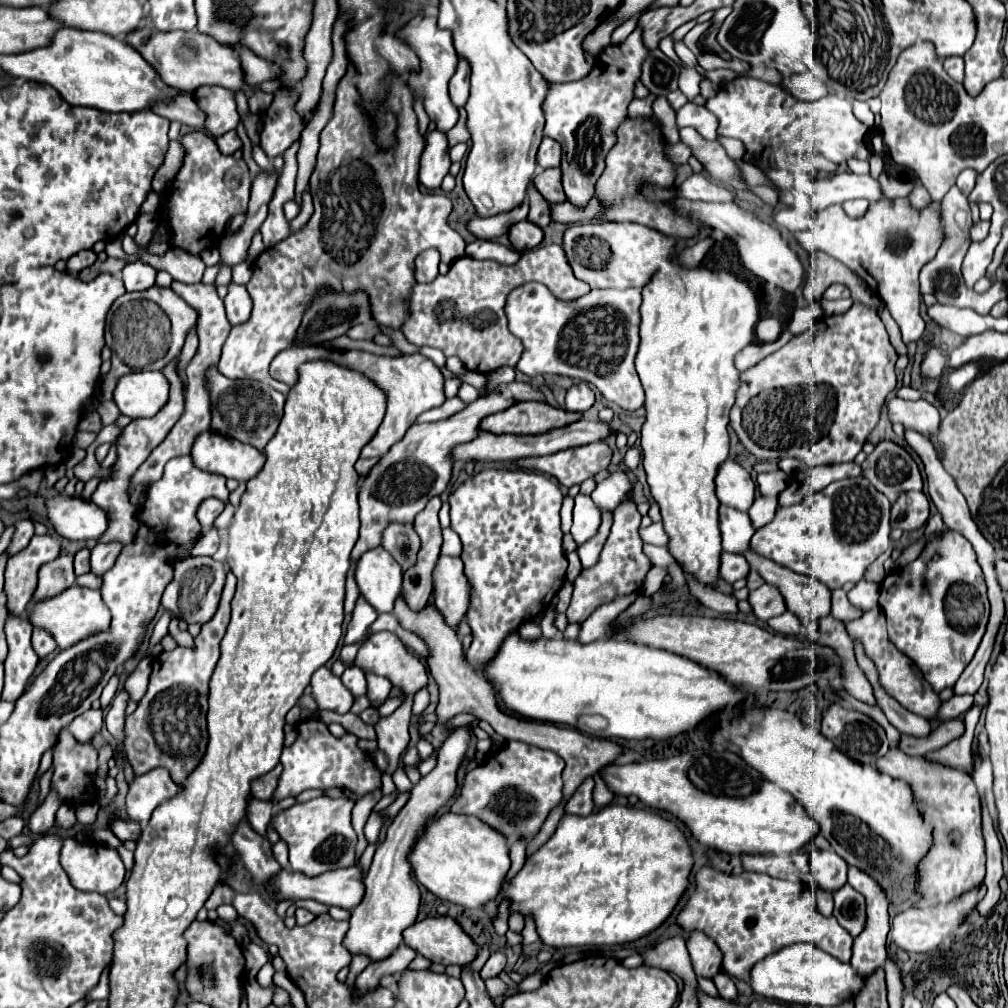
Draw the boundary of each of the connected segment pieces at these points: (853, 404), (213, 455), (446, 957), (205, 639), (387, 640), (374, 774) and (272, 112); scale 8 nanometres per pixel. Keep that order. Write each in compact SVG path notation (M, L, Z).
M854 303L852 309L842 315L822 317L812 335L808 329L792 337L782 349L744 371L736 403L730 411L730 425L736 431L740 443L760 461L798 457L811 467L852 461L878 425L888 395L896 389L896 357L898 355L888 341L888 333L878 313Z
M212 431L202 433L196 439L192 457L202 471L218 473L236 481L250 481L266 463L266 455L252 445Z
M432 917L412 923L402 933L404 945L432 963L466 965L476 957L478 947L452 917Z
M226 567L226 585L214 617L204 623L204 629L194 637L194 647L176 647L170 653L160 653L152 661L150 683L144 697L132 715L126 717L126 749L134 773L142 775L154 767L166 767L176 785L182 785L186 775L200 763L206 751L206 709L208 709L208 681L220 657L220 641L230 623L230 601L236 589L236 577Z
M380 631L374 633L358 651L356 655L356 665L364 671L372 671L376 675L388 677L392 681L392 685L398 685L406 695L408 693L416 693L420 687L424 687L428 683L428 675L426 675L426 667L422 661L418 661L418 657L410 655L408 649L404 647L404 643L398 639L396 633L392 631Z
M308 719L298 725L298 737L292 747L282 749L280 763L284 765L284 771L278 781L278 789L274 793L274 803L284 797L296 797L306 789L328 789L328 787L340 787L348 789L350 793L364 797L376 789L382 789L382 771L374 765L374 761L358 747L360 737L348 733L344 737L330 735L328 727L318 719Z
M276 91L270 109L262 115L260 147L270 159L282 155L306 127L306 123L302 123L300 117L294 113L296 101L296 91Z

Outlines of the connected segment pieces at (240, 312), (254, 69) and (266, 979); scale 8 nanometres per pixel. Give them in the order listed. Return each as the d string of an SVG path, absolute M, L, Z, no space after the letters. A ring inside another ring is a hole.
M230 283L228 285L228 295L224 299L224 305L226 305L228 321L232 325L248 321L250 311L252 311L252 299L250 299L250 295L248 295L248 291L246 291L244 285Z
M232 45L232 47L236 47L236 51L240 53L240 61L242 61L242 69L244 69L244 75L246 75L248 85L258 85L262 81L268 81L268 79L278 77L280 71L272 63L256 57L250 49L246 49L242 45Z
M268 962L260 969L256 976L256 980L261 987L267 988L270 987L273 983L274 974L275 970L273 968L273 965Z

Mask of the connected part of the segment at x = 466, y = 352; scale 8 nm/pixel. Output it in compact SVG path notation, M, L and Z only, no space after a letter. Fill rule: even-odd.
M562 245L536 247L520 255L518 263L502 265L498 261L476 261L460 257L450 265L446 275L438 275L430 283L416 283L412 289L412 315L402 325L404 337L418 347L436 347L446 357L456 355L466 369L476 373L492 373L504 365L514 367L520 359L522 345L508 331L504 303L506 295L528 281L540 281L558 299L578 299L590 291L584 281L572 275Z

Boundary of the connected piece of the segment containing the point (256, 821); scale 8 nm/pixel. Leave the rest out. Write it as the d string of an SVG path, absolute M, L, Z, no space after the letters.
M252 799L252 813L248 813L248 823L258 835L266 837L268 823L272 819L272 809L274 809L274 803Z

